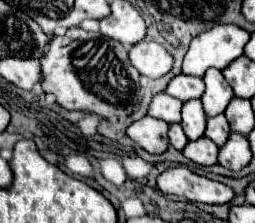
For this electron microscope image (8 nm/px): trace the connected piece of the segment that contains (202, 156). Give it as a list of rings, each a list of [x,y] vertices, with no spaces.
[[[201,137],[199,141],[189,141],[187,147],[183,149],[183,155],[197,163],[197,165],[203,165],[203,167],[211,167],[217,163],[217,153],[219,153],[219,147],[215,143],[211,143],[211,139],[207,137]]]

